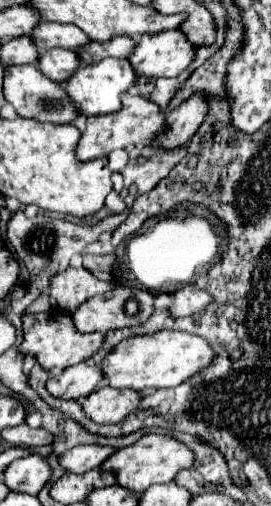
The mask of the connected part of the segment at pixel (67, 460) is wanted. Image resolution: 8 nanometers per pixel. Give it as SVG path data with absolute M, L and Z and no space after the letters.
M97 444L77 446L77 448L71 448L69 452L61 454L59 456L59 464L67 472L85 474L87 470L93 470L101 462L105 462L113 452L115 452L115 448L111 448L111 446L97 446Z

